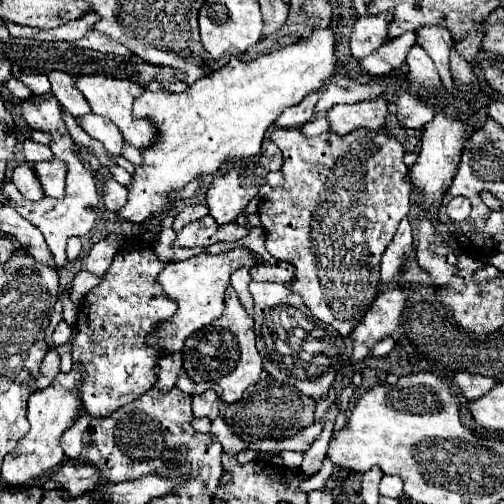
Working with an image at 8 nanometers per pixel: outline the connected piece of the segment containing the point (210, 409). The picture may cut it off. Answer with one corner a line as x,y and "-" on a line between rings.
210,388
210,390
194,396
194,400
192,400
192,412
194,412
196,418
206,416
206,418
214,420
218,416
218,396
216,396
216,392

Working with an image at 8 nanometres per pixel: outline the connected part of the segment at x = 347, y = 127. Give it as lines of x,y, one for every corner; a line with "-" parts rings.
378,96
374,100
362,100
356,104
338,104
330,108
326,114
330,128
336,134
354,132
358,128
382,132
386,128
384,122
386,116
388,116
388,100
384,96

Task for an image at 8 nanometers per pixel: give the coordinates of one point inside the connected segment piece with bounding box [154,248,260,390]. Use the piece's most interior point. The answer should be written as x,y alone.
199,284

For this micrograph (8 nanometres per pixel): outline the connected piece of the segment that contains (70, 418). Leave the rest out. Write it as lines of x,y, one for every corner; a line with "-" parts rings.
72,368
72,372
68,374
60,372
48,388
36,390
30,396
28,400
30,430
24,436
24,440
10,454
6,454
2,464
2,480
10,488
26,488
28,484
32,484
32,480
50,472
50,468
56,468
64,460
64,452
60,448
60,436
78,418
78,412
82,412
82,404
78,402
78,382
80,382
80,370

